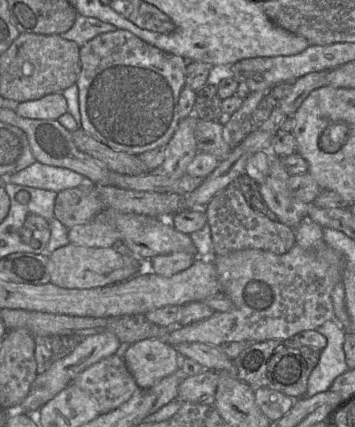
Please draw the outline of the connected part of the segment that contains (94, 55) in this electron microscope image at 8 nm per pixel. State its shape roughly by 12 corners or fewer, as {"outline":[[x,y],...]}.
{"outline":[[127,30],[80,48],[82,129],[167,146],[186,60]]}

